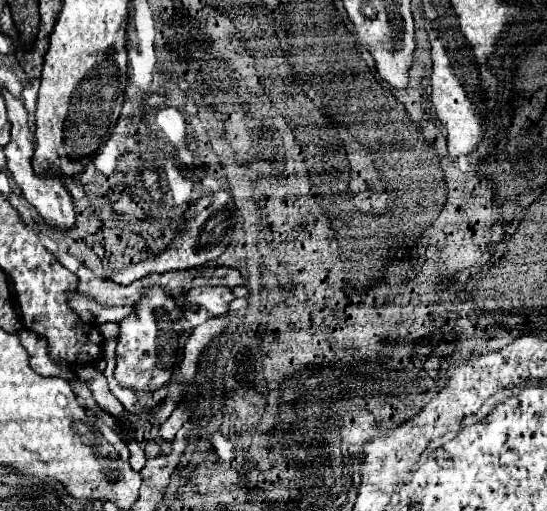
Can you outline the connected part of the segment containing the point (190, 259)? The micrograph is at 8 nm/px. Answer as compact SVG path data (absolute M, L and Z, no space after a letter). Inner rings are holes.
M220 191L220 193L212 193L212 195L204 195L200 199L196 199L194 205L188 207L188 211L184 213L184 231L180 231L176 235L176 239L158 255L134 263L126 269L116 269L110 275L110 281L118 283L118 285L130 285L136 279L142 279L150 273L164 273L164 271L172 271L172 269L188 269L188 267L198 267L198 265L206 265L212 259L218 259L226 247L232 243L232 231L236 227L236 205L234 205L234 197L230 191Z

